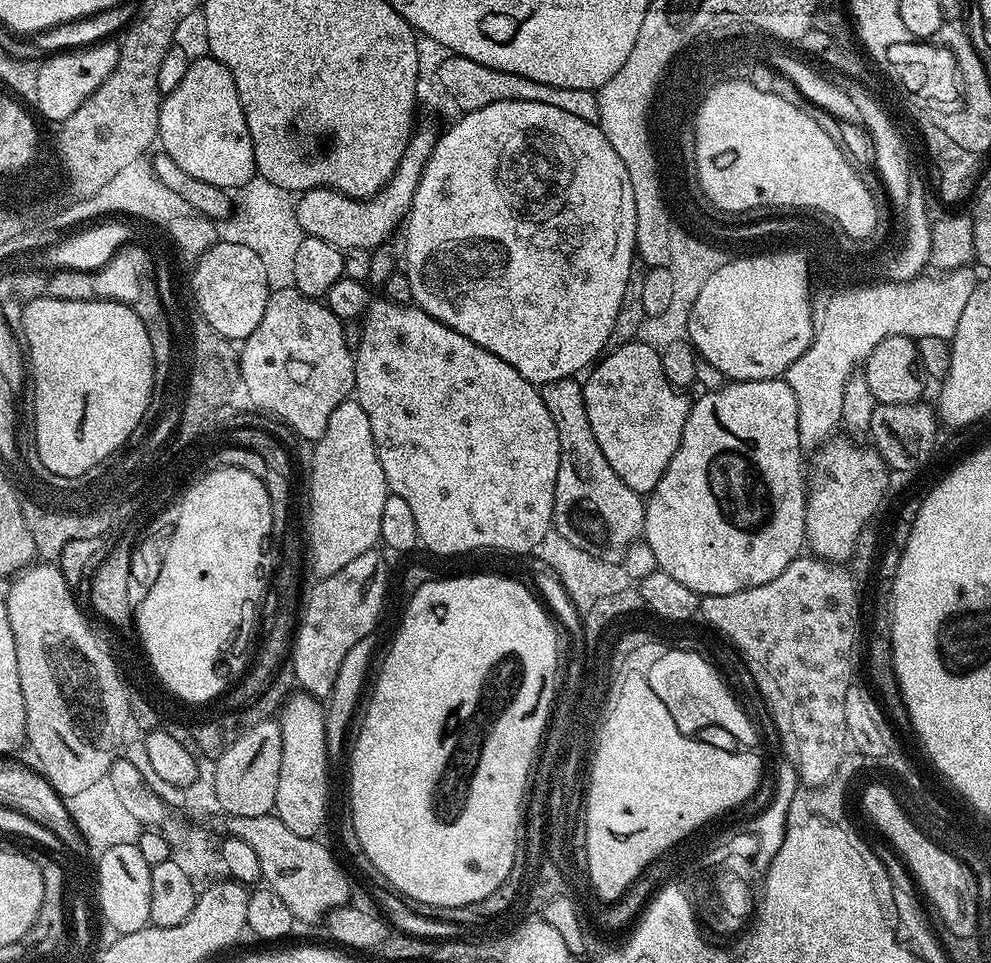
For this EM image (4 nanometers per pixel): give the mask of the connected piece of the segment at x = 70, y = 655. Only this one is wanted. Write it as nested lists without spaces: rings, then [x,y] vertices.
[[[32,562],[23,571],[18,572],[11,581],[6,599],[8,601],[8,617],[10,618],[10,630],[14,633],[14,646],[16,647],[16,657],[18,658],[18,678],[22,682],[22,698],[26,706],[26,744],[34,750],[36,763],[39,771],[54,786],[54,790],[65,798],[74,796],[80,791],[89,789],[94,782],[107,777],[113,762],[121,755],[125,747],[126,739],[124,735],[130,728],[129,697],[130,689],[124,685],[124,680],[120,677],[120,668],[116,665],[116,660],[112,657],[112,652],[92,633],[92,628],[88,625],[86,617],[80,613],[78,597],[70,590],[62,570],[52,562]]]

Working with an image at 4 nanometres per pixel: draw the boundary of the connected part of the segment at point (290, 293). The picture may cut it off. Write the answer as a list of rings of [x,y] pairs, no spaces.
[[[295,286],[272,292],[262,313],[262,322],[254,326],[254,334],[244,339],[238,348],[240,374],[251,407],[277,416],[304,440],[320,440],[322,434],[326,434],[330,414],[356,390],[356,358],[353,348],[346,344],[344,323],[328,309],[327,303],[302,294]]]

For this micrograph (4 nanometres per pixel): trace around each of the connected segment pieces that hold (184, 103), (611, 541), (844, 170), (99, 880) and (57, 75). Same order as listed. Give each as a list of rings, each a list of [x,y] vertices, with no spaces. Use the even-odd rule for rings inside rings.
[[[211,54],[193,59],[182,82],[178,82],[178,86],[174,86],[174,90],[161,99],[158,144],[159,147],[164,147],[161,148],[163,155],[174,158],[174,162],[178,162],[178,166],[182,166],[186,174],[202,178],[202,182],[210,182],[210,186],[239,190],[257,175],[254,146],[250,130],[246,126],[246,114],[242,114],[242,102],[238,102],[234,78],[230,70],[226,70],[226,66],[222,66],[222,62],[218,62]]]
[[[576,378],[555,380],[539,385],[542,402],[554,418],[554,430],[558,430],[560,461],[558,478],[554,486],[554,531],[562,534],[566,542],[574,542],[578,550],[594,554],[611,564],[618,564],[628,554],[628,547],[637,543],[644,534],[645,497],[630,490],[618,474],[614,474],[602,446],[590,430],[590,418],[586,418],[586,402],[581,381]]]
[[[728,80],[703,93],[700,101],[699,131],[702,174],[707,192],[722,205],[721,213],[752,212],[755,208],[811,210],[823,214],[856,240],[867,241],[876,228],[880,212],[864,180],[844,157],[841,145],[810,114],[802,114],[775,94],[765,94],[747,80]]]
[[[135,842],[112,845],[101,853],[104,865],[101,865],[98,876],[94,879],[96,896],[100,899],[100,912],[104,920],[113,928],[113,933],[123,934],[142,930],[150,924],[150,882],[152,865],[142,858]]]
[[[106,39],[101,43],[91,44],[88,47],[73,48],[71,51],[62,51],[49,55],[39,61],[37,76],[37,94],[34,97],[35,111],[48,120],[63,122],[86,102],[110,78],[114,66],[118,66],[120,46],[115,39]]]

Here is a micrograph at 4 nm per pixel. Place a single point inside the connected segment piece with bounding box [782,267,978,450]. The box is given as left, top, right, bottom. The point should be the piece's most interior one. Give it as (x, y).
(929, 306)

